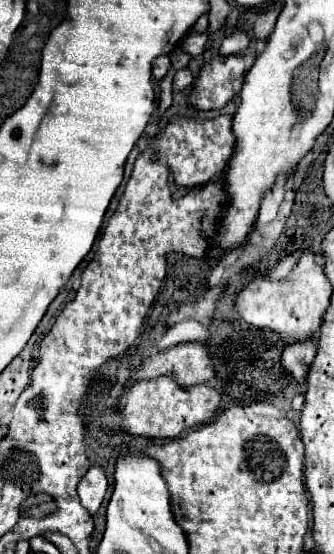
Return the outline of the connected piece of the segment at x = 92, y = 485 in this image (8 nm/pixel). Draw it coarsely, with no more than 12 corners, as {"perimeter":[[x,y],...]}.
{"perimeter":[[92,466],[78,482],[84,508],[96,512],[106,496],[108,480]]}

